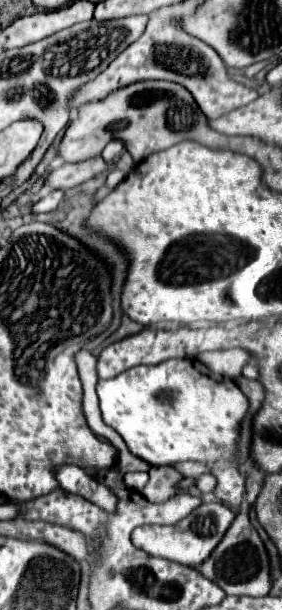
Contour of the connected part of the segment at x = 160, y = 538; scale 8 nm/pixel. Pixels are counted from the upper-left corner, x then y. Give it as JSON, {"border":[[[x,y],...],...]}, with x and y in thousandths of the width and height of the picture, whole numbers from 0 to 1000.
{"border":[[[716,825],[688,844],[645,851],[631,861],[603,861],[603,864],[567,864],[567,861],[504,861],[489,867],[475,867],[468,874],[468,890],[546,910],[546,913],[582,913],[667,930],[709,930],[745,910],[752,903],[773,897],[773,887],[787,887],[794,874],[809,870],[809,864],[823,861],[823,854],[837,851],[830,838],[816,838],[801,828],[787,825]]]}

